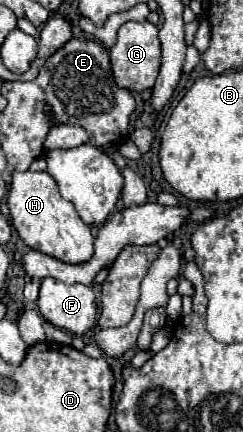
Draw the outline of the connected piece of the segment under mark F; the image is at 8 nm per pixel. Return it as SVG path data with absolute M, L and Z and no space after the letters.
M53 277L43 279L37 299L43 319L71 335L83 335L97 323L99 303L91 287L75 283L67 285Z

